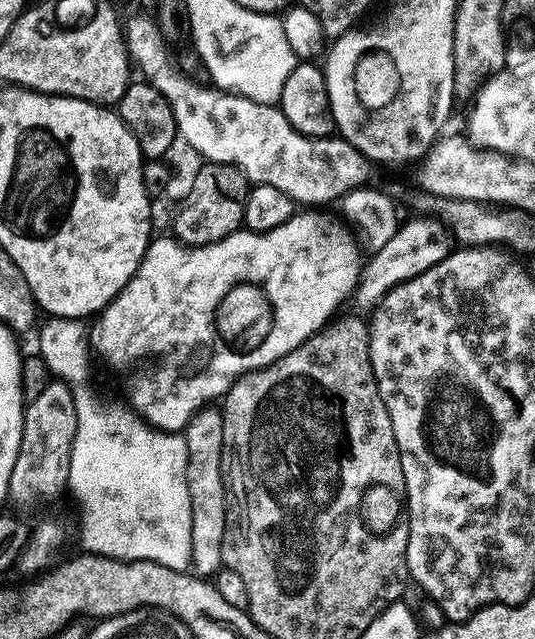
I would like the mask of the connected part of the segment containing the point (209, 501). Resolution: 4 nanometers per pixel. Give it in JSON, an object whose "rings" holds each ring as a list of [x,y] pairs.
{"rings":[[[208,403],[195,410],[182,431],[188,451],[185,479],[192,510],[191,566],[197,576],[213,576],[221,566],[222,533],[224,531],[226,484],[221,471],[223,453],[223,415],[221,408]]]}

